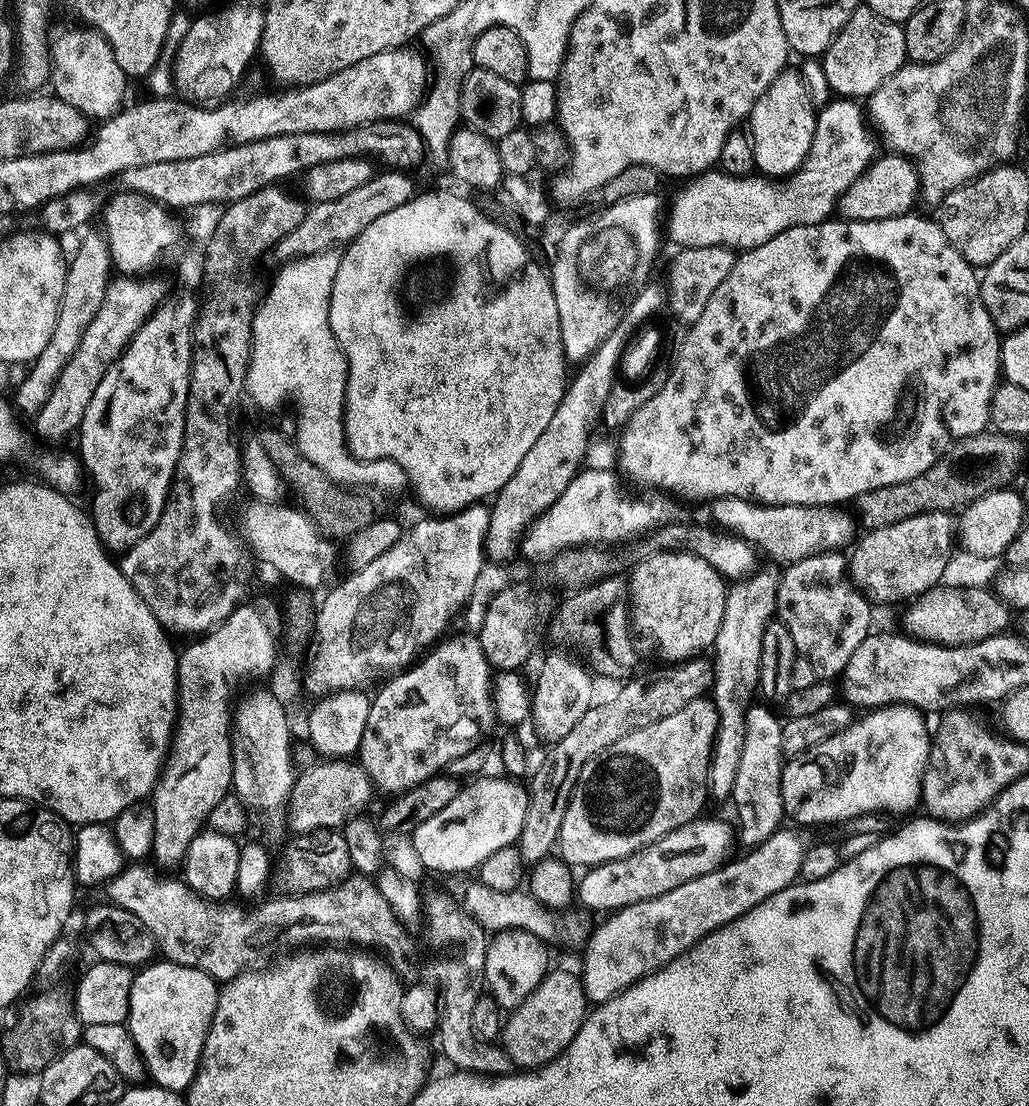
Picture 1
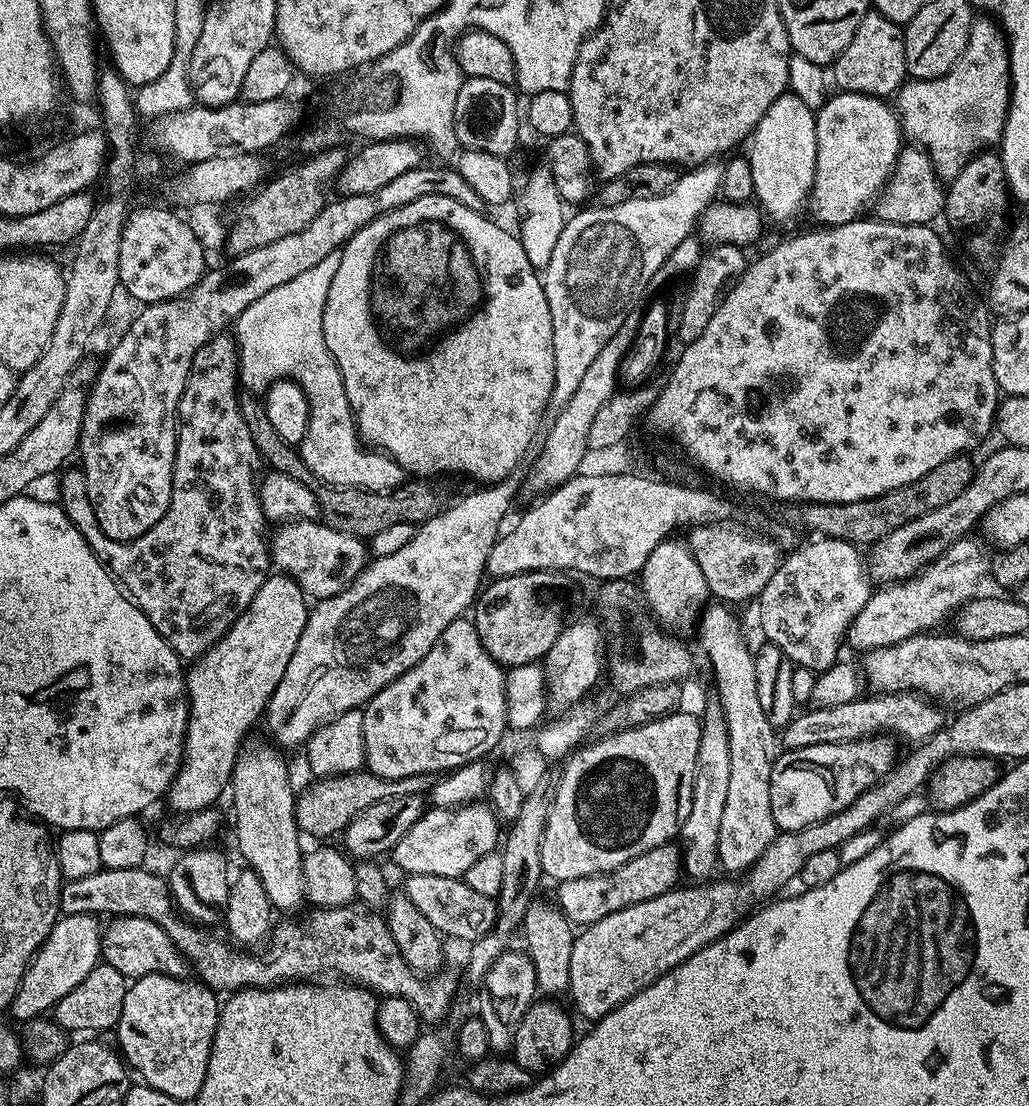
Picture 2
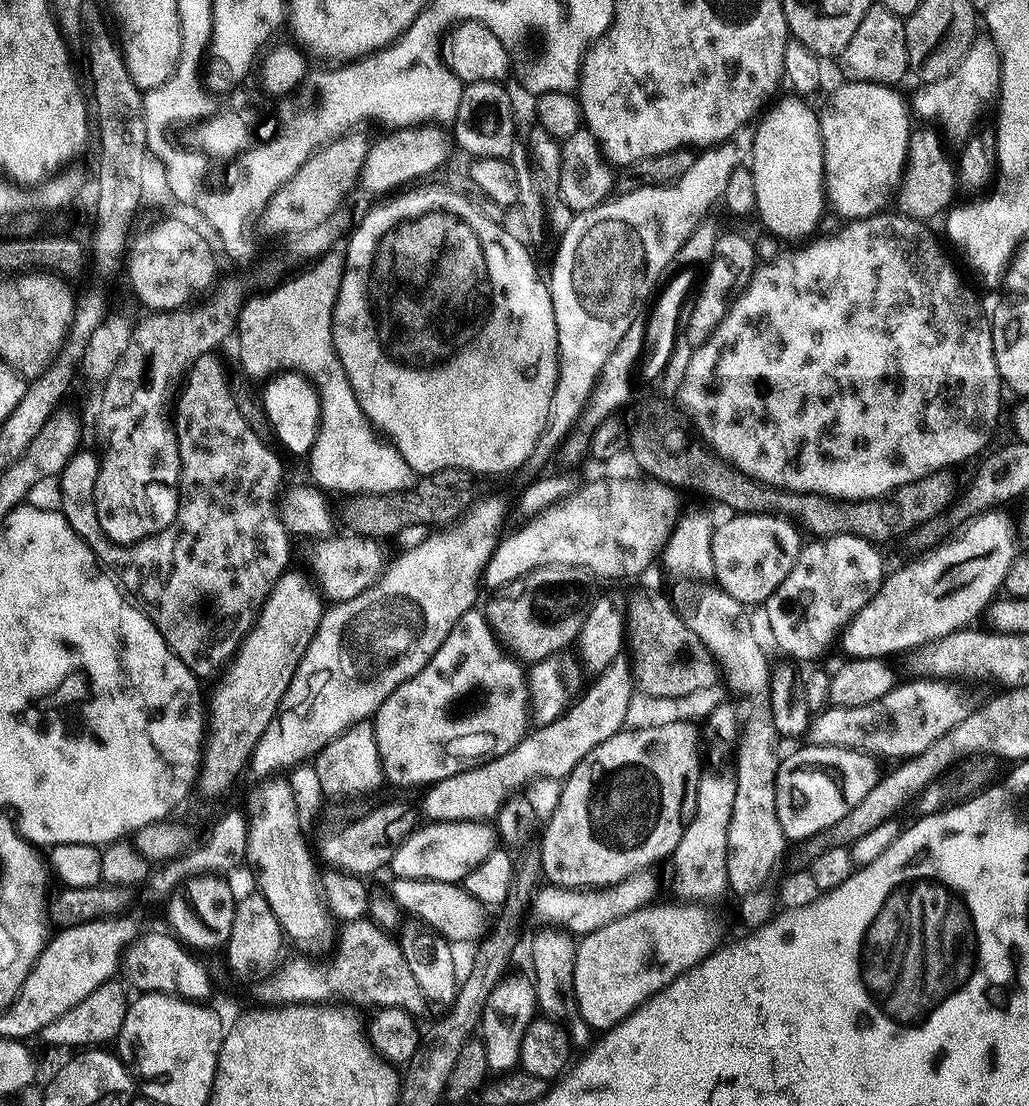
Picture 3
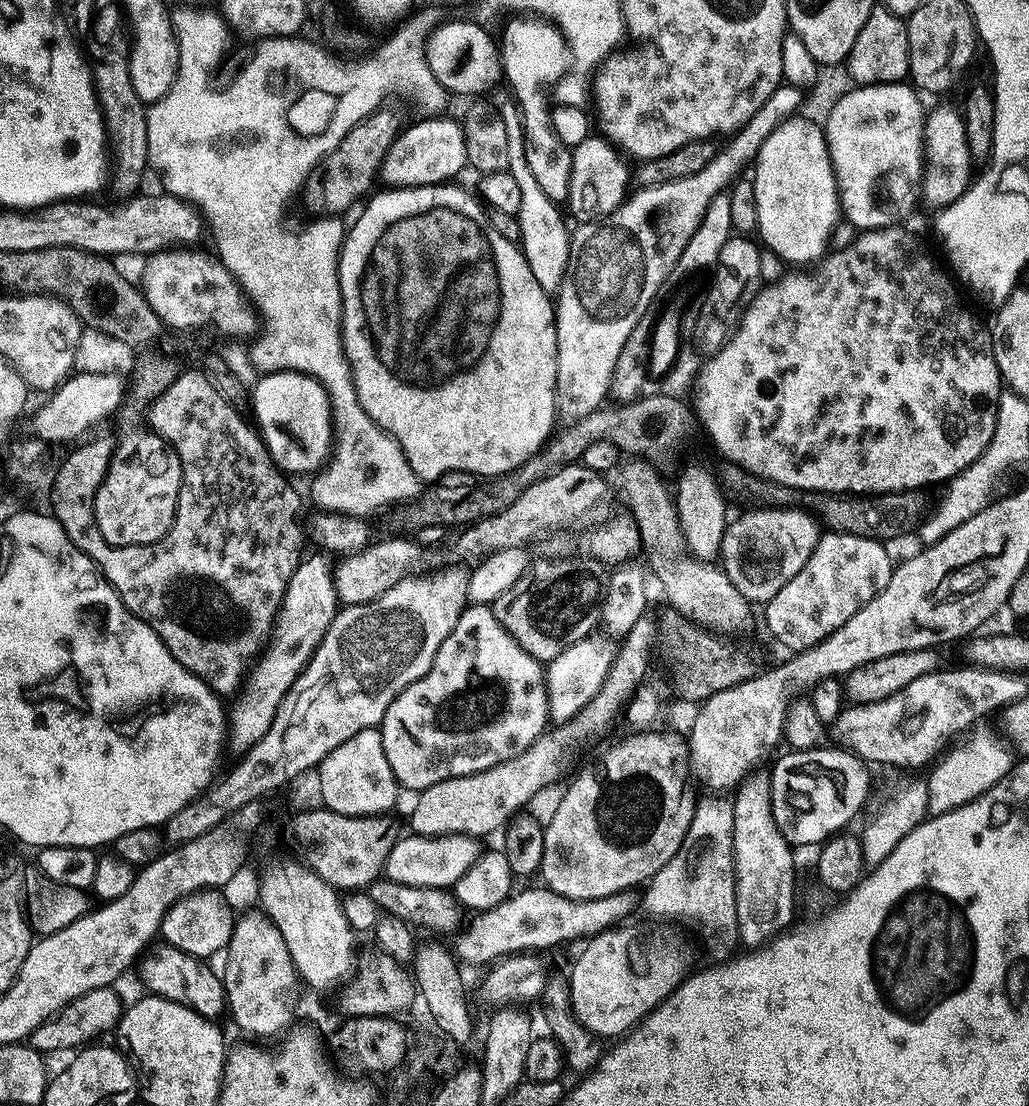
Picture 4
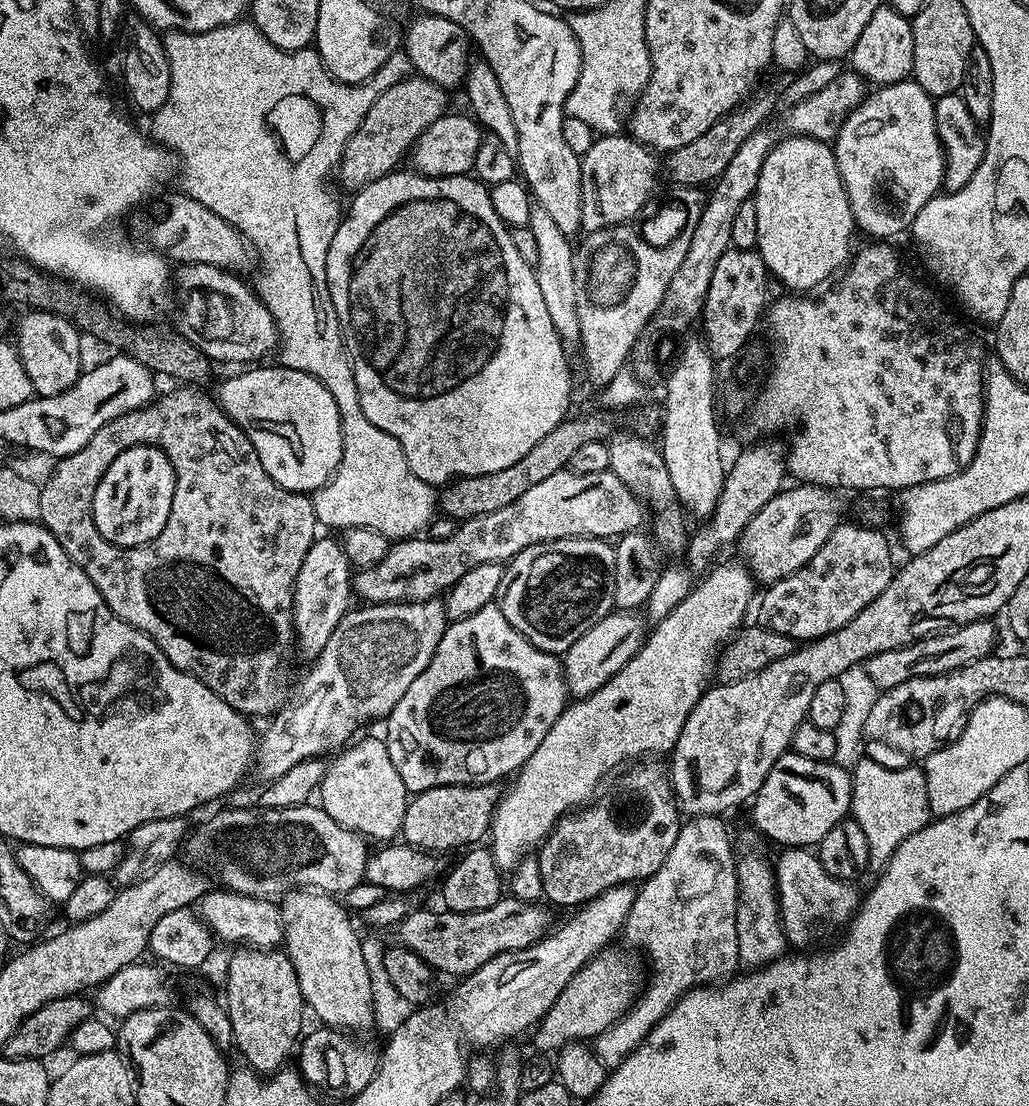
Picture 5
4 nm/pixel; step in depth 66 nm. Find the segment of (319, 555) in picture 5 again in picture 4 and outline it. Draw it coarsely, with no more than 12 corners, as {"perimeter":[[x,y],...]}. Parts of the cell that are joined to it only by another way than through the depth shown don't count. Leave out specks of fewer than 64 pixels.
{"perimeter":[[305,555],[274,639],[228,716],[249,752],[341,607],[334,564]]}

